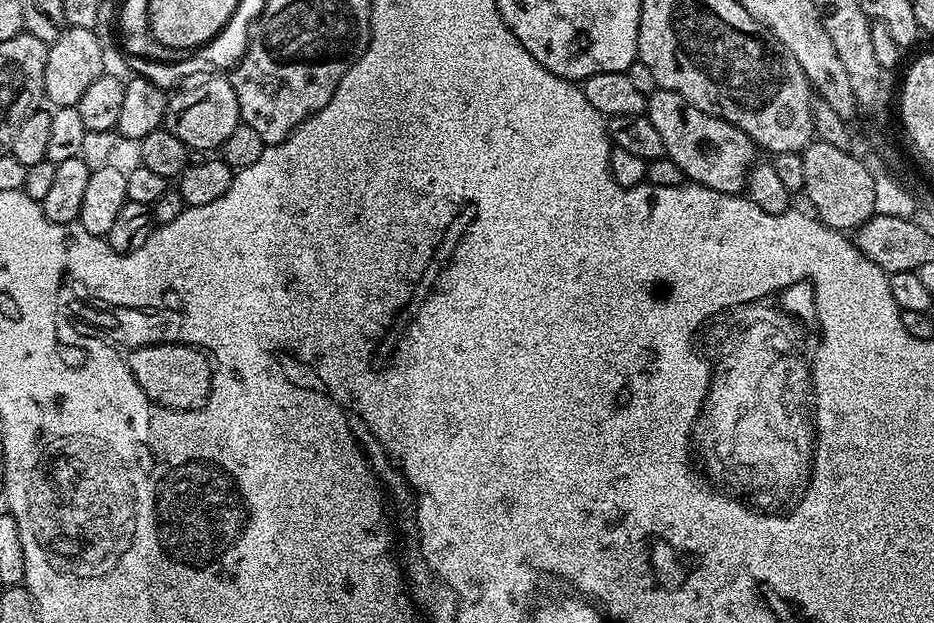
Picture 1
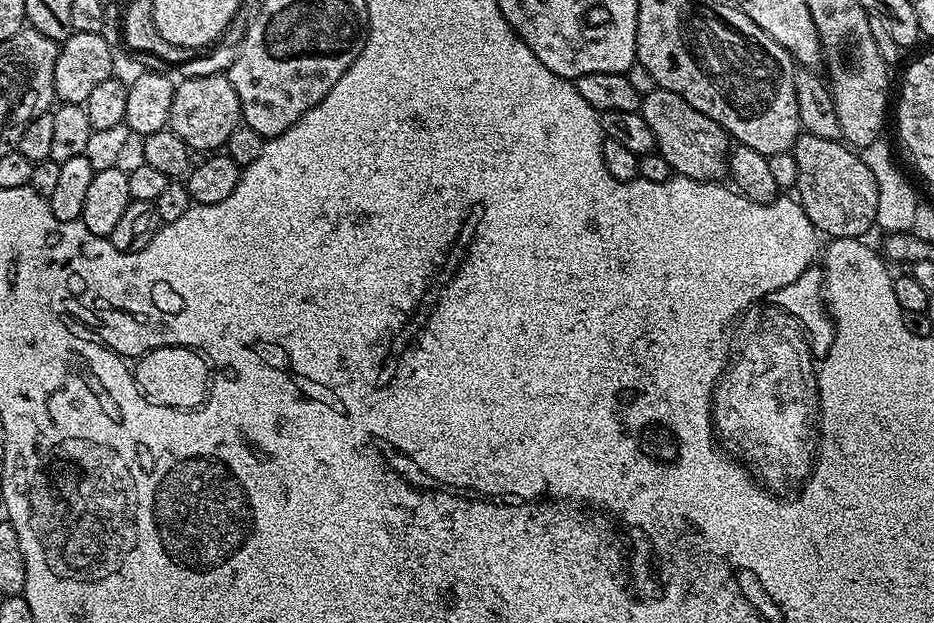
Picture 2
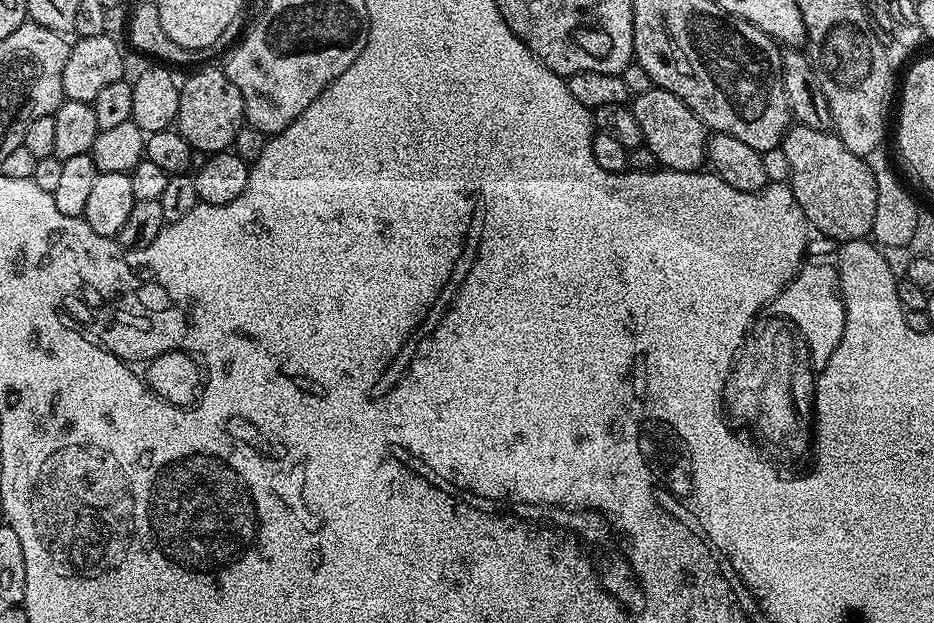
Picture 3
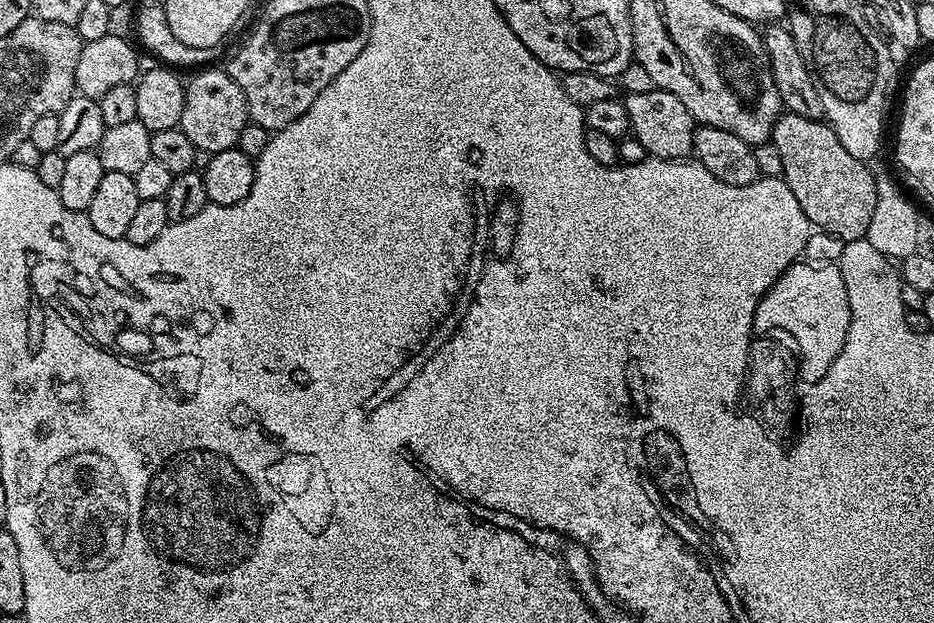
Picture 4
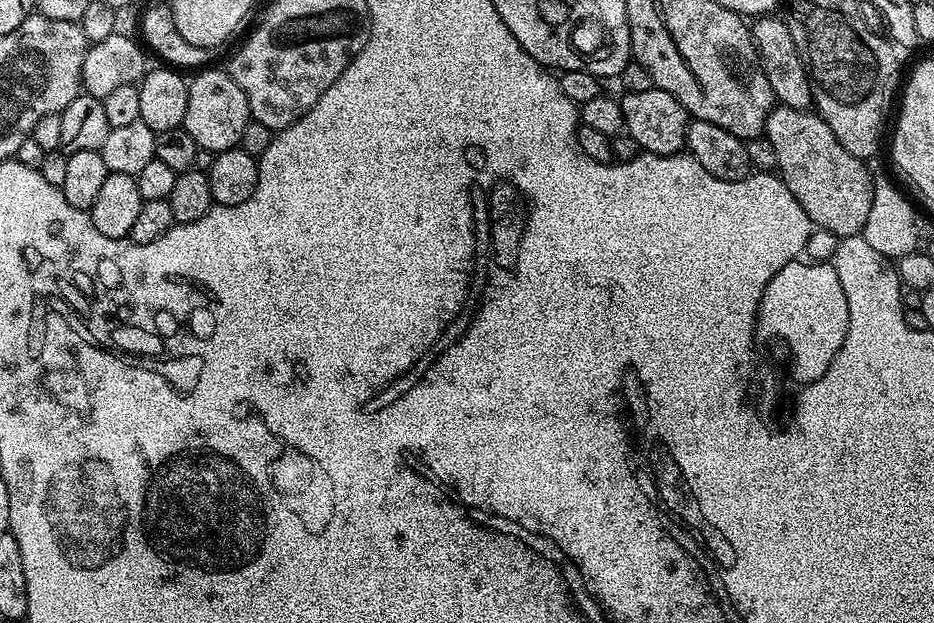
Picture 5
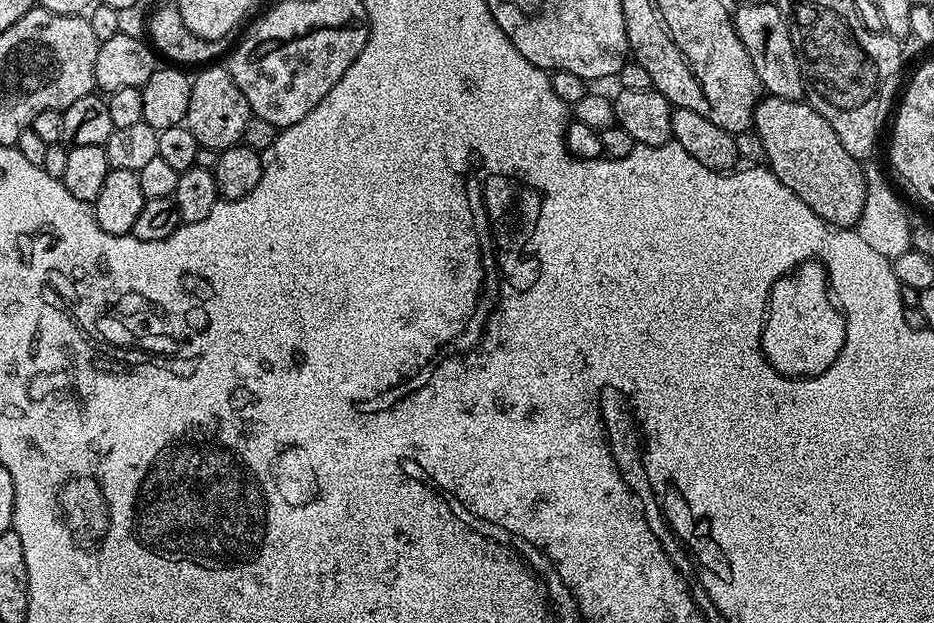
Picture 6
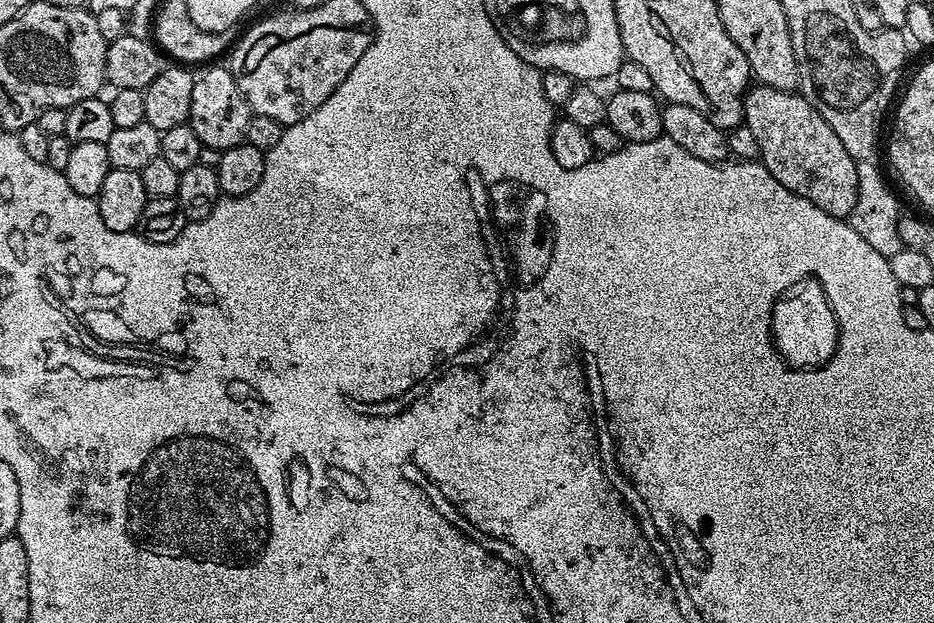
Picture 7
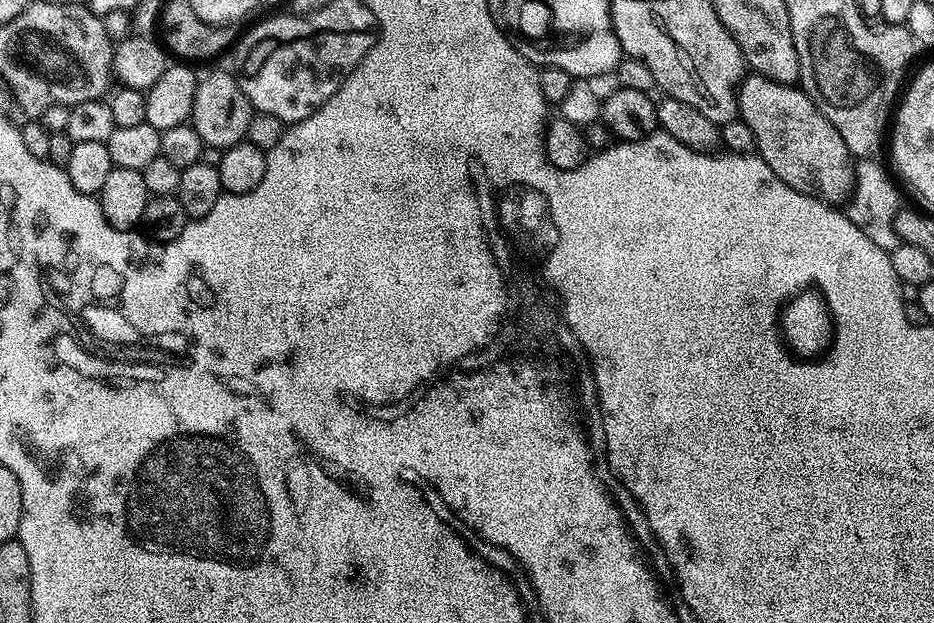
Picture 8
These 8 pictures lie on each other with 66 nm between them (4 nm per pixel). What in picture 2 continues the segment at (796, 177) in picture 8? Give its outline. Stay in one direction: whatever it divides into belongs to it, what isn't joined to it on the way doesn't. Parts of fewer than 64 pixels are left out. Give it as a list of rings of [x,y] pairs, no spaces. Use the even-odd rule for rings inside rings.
[[[801,134],[791,149],[792,157],[798,162],[798,182],[794,192],[798,197],[798,206],[810,218],[817,233],[825,237],[836,235],[840,240],[855,240],[867,237],[868,231],[873,231],[878,210],[878,182],[874,182],[874,174],[870,166],[866,166],[863,155],[853,150],[847,143],[840,140],[814,138]]]

